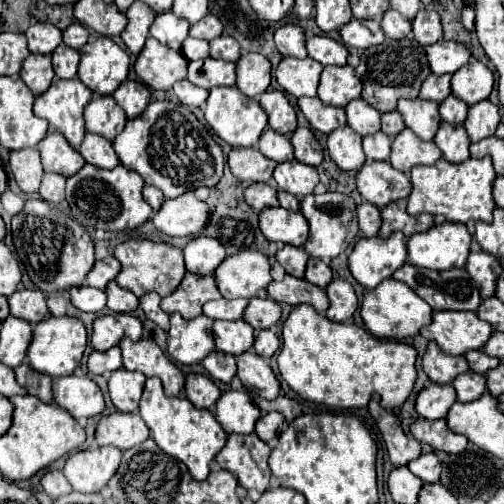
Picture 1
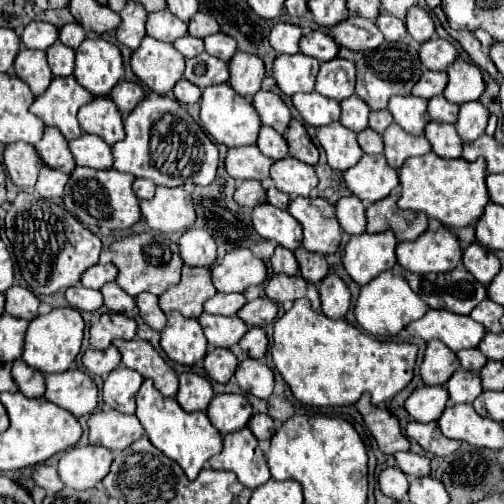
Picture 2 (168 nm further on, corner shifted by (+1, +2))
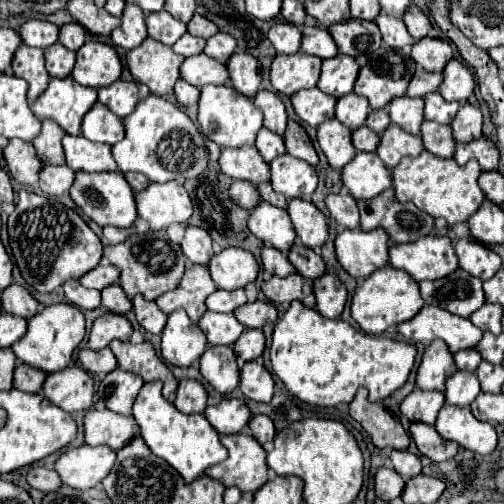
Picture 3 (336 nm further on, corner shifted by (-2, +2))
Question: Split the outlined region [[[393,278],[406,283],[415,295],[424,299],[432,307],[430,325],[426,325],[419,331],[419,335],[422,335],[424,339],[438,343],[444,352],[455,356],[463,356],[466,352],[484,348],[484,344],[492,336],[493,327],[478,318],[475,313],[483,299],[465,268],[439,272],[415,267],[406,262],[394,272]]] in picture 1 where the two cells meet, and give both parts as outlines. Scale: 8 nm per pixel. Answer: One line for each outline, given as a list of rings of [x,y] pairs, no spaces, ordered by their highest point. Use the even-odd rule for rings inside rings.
[[[404,263],[393,274],[393,278],[401,283],[406,283],[415,295],[424,299],[433,310],[451,310],[451,311],[473,311],[475,312],[482,303],[479,289],[476,288],[473,280],[465,268],[450,269],[447,271],[434,271],[415,267],[411,263]]]
[[[433,310],[430,325],[419,331],[424,339],[438,343],[444,352],[463,356],[483,349],[492,336],[493,327],[473,311]]]

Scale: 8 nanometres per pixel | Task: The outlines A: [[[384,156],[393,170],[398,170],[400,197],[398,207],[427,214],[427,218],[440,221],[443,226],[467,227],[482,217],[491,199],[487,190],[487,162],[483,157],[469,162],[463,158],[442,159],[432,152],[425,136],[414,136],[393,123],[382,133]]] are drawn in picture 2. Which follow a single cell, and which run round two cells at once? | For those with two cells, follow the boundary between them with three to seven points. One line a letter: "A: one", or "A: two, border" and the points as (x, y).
A: two, border (431, 152), (411, 156), (398, 170)

